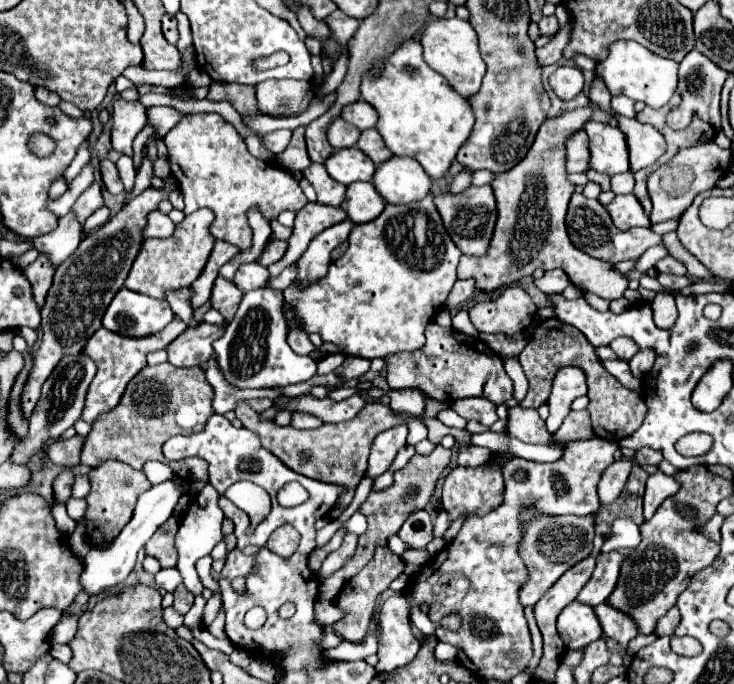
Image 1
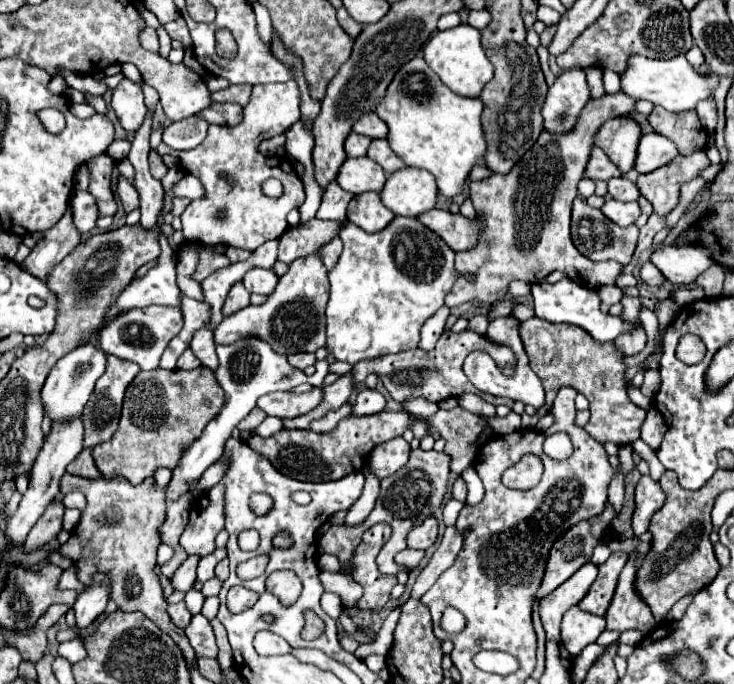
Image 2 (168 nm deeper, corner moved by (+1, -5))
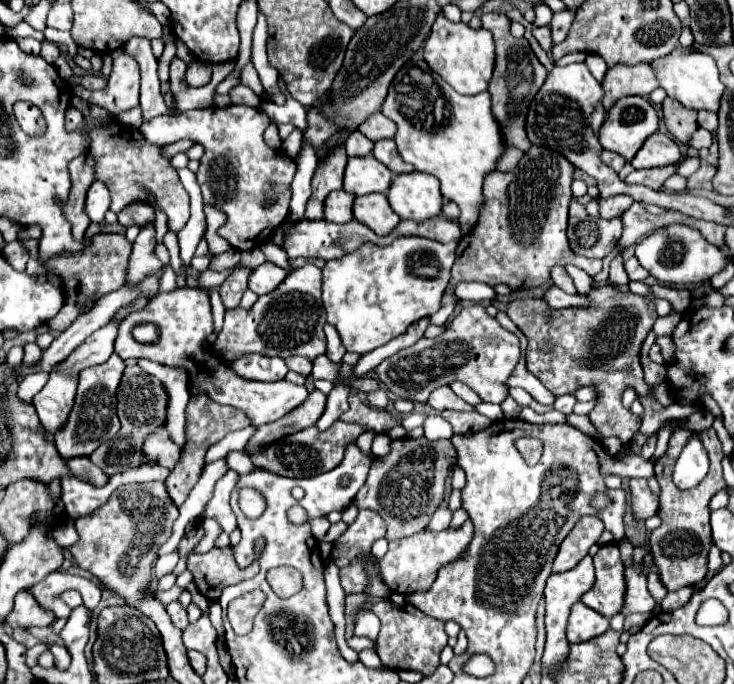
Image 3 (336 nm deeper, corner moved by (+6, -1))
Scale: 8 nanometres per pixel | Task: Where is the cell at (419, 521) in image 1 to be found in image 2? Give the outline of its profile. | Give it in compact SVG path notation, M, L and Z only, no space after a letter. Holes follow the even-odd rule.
M435 517L425 519L421 525L413 527L407 535L407 547L411 549L427 549L439 535L439 523Z

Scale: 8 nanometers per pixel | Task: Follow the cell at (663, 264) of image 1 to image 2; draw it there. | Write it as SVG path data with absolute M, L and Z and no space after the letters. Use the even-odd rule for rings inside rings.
M663 245L653 253L651 261L673 285L693 283L703 271L707 271L715 263L711 255L699 245L691 247Z

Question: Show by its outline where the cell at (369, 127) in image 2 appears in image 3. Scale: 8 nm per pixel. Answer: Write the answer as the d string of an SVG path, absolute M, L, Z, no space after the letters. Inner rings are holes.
M376 111L374 115L370 115L360 127L358 131L362 131L368 139L372 141L380 141L380 139L392 139L396 135L396 123L390 121L388 117L384 117L382 111Z

